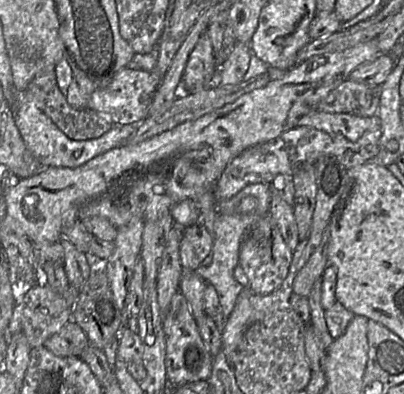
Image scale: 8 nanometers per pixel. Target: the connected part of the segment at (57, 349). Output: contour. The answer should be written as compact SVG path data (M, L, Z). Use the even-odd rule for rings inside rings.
M67 322L59 331L51 335L44 344L54 355L60 357L80 357L88 345L86 334L74 322Z

